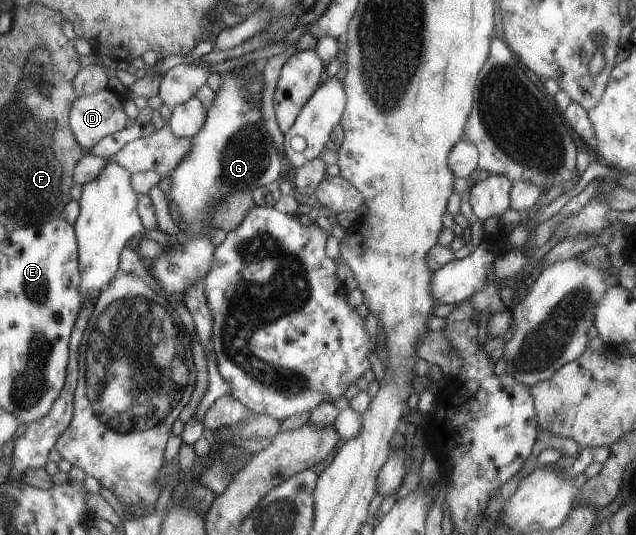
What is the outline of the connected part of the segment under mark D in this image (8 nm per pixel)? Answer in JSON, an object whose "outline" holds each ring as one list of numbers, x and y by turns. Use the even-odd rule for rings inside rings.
{"outline":[[107,87,102,91,75,99,71,126,80,147,90,150,107,135,126,127,129,117]]}

